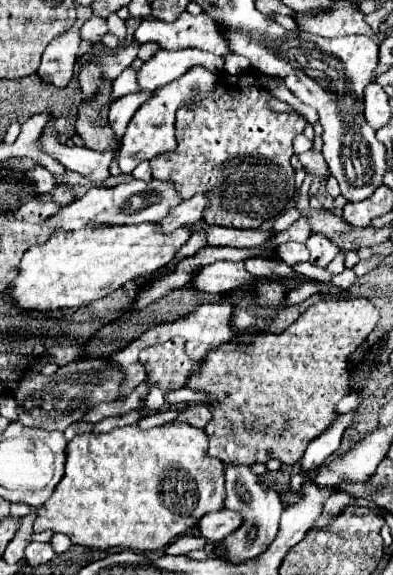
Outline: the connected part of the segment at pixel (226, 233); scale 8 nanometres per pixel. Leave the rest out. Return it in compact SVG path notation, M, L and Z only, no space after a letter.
M203 219L197 221L197 223L187 223L185 227L191 233L205 231L207 245L213 245L213 247L255 247L255 245L261 245L265 239L271 237L269 231L219 227L219 225L209 225Z

